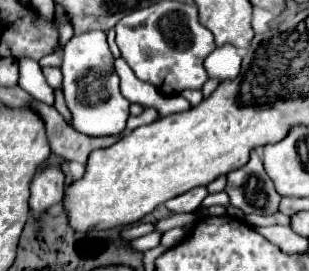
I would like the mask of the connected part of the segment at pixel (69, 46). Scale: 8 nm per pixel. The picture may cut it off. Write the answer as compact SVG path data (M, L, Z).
M103 31L73 35L63 47L63 93L73 115L73 127L89 137L121 135L129 117L129 101L119 91L119 77L113 69L113 55Z

